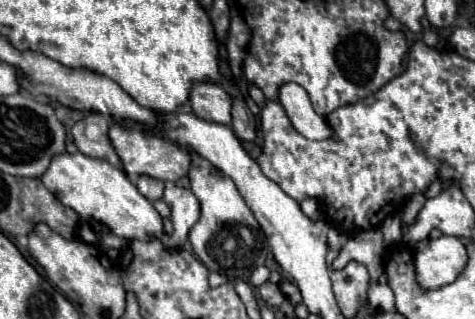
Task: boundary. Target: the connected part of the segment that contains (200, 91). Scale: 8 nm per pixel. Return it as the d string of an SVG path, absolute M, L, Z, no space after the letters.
M209 82L195 84L189 96L189 102L197 118L225 124L225 126L231 124L233 96L223 86L219 88L217 84L209 84Z

